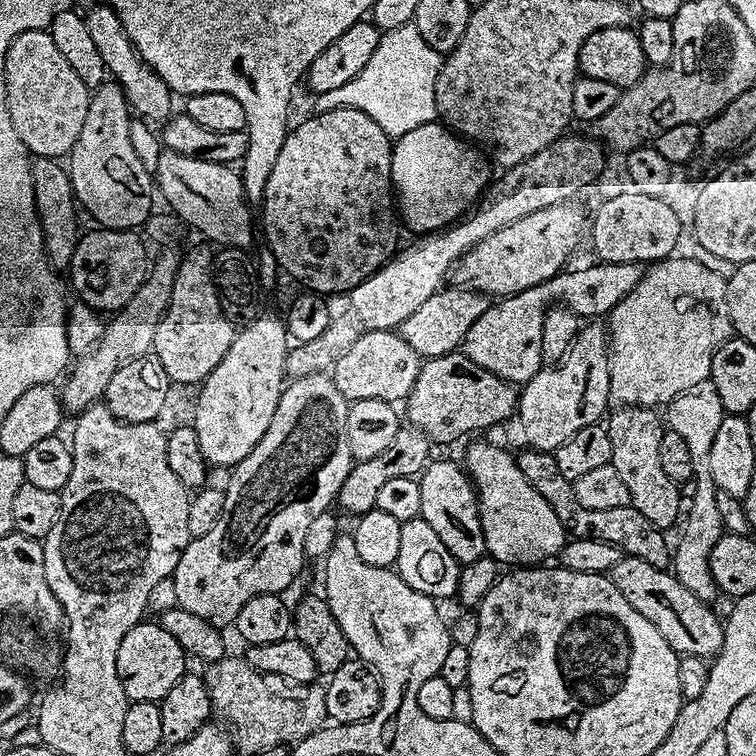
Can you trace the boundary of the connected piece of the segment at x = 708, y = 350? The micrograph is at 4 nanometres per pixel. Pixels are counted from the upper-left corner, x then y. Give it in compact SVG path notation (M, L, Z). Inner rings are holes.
M669 258L653 263L645 271L638 286L634 286L634 290L630 290L630 294L626 294L626 298L622 298L622 302L618 302L618 306L614 306L614 310L610 313L610 321L612 320L612 324L610 323L610 397L617 405L639 404L642 408L656 408L671 404L672 399L678 394L705 383L711 377L712 355L715 354L719 344L723 344L733 335L732 320L728 316L728 286L725 277L706 270L706 266L691 258L676 259Z

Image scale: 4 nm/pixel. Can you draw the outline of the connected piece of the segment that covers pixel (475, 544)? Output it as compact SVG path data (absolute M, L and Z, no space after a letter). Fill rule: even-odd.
M433 459L428 467L420 473L418 479L422 490L419 519L424 520L426 526L430 526L430 530L434 530L434 534L438 534L442 546L446 546L446 550L450 550L450 554L460 565L481 560L486 554L486 549L482 534L482 522L480 521L480 503L476 497L476 485L472 483L472 477L461 465L459 468L452 460Z

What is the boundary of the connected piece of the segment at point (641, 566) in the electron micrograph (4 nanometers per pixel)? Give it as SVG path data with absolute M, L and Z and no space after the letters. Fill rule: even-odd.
M621 555L612 567L610 579L614 587L666 638L668 645L678 654L686 656L715 657L724 641L724 626L721 617L711 612L705 601L695 597L671 571L650 566L642 558Z

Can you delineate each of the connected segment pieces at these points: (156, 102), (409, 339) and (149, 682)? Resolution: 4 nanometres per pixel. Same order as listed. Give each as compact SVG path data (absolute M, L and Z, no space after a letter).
M106 2L95 4L93 3L83 13L83 18L104 63L105 73L115 83L119 84L124 92L124 97L128 100L129 109L139 119L145 122L163 122L167 120L174 112L174 108L172 108L172 99L174 99L172 89L168 88L166 82L162 82L160 75L136 53L136 47L130 42L130 38L126 34L116 11Z
M445 286L440 291L435 292L406 322L402 322L398 329L410 350L414 350L421 358L431 358L433 356L445 356L457 351L463 345L466 334L482 314L490 306L489 297L483 296L481 292L475 292L469 288L458 288L455 286Z
M148 623L134 625L126 638L122 638L122 646L118 646L118 678L122 678L122 690L126 690L132 702L158 702L186 671L186 653L180 649L178 642L174 642L174 638L170 638L170 634L166 634L159 623Z

